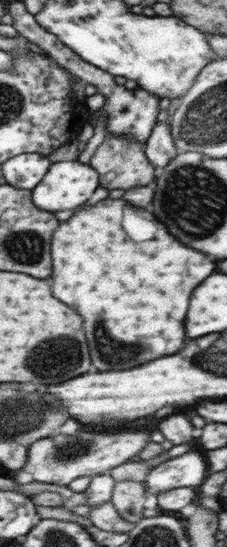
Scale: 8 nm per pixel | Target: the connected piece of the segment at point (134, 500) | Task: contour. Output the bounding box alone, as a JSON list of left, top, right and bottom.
[111,480,145,524]

